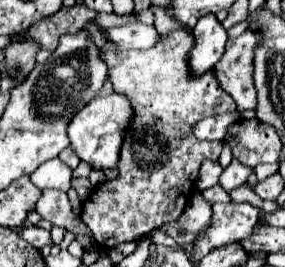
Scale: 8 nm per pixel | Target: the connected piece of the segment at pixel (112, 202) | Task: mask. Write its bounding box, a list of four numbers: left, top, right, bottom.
[80,30,234,250]

